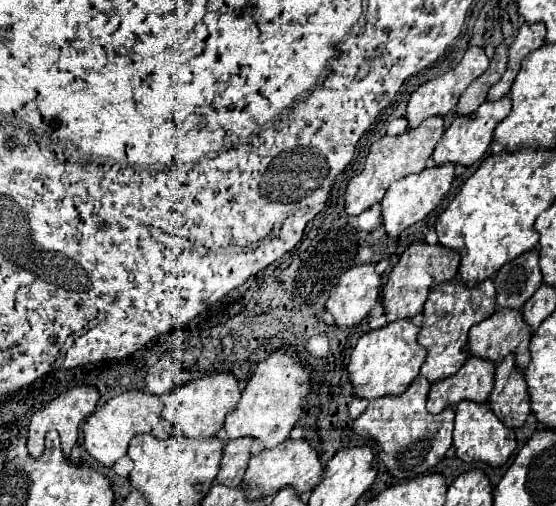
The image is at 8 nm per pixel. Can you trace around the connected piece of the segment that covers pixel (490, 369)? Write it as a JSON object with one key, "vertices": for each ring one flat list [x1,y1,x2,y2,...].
{"vertices":[[468,358,466,364,448,380,432,384,426,410,440,414,444,408,454,408,460,400,486,402,494,384,494,364,480,358]]}

